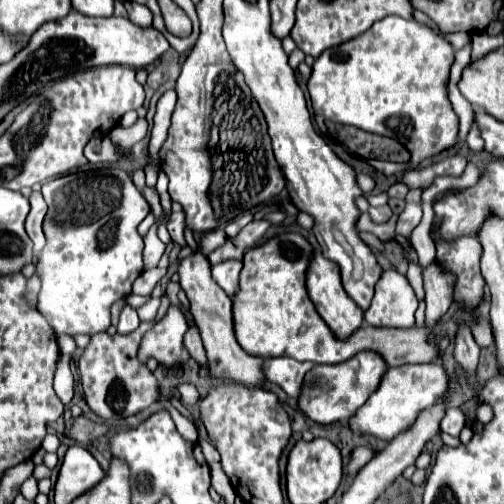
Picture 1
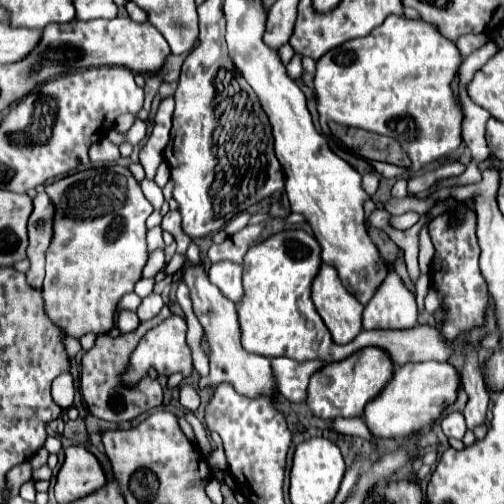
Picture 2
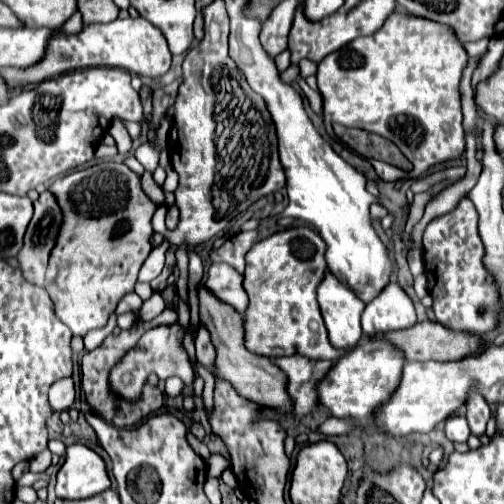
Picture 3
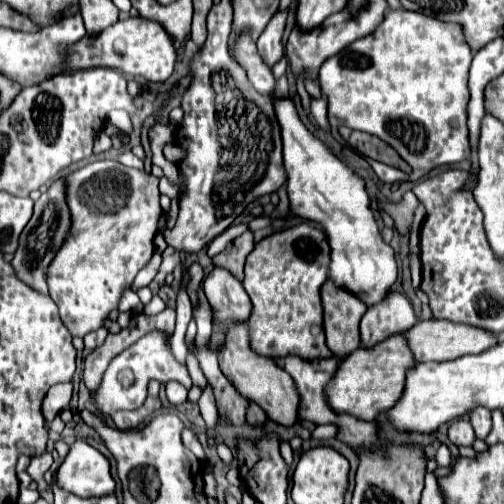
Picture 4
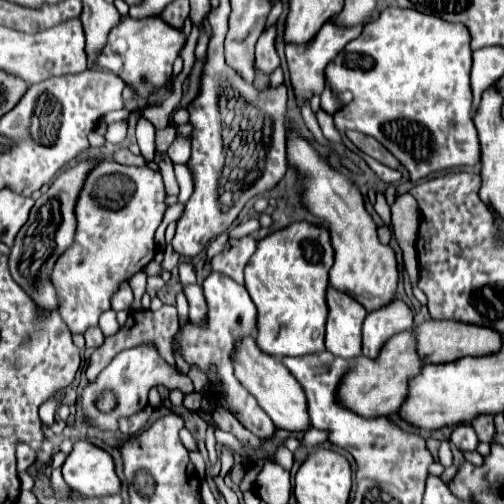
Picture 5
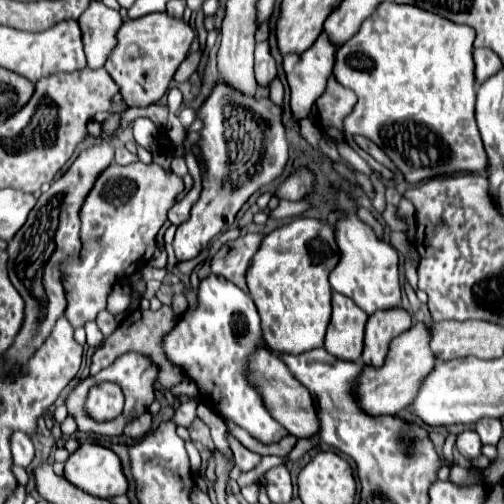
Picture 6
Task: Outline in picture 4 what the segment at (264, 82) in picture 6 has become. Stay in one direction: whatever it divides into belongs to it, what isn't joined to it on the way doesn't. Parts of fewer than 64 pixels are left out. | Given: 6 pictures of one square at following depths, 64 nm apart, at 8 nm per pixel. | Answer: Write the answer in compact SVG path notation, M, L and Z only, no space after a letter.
M278 10L258 38L258 52L264 58L264 62L270 66L274 66L284 56L282 34L284 34L286 18L288 18L288 10Z

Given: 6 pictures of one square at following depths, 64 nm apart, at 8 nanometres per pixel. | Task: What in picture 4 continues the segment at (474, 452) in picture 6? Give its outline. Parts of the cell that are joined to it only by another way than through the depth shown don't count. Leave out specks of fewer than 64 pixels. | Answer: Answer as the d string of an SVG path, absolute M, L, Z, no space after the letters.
M458 418L458 420L454 420L454 422L450 424L450 428L448 428L448 438L450 438L450 442L454 442L456 446L460 446L460 444L472 446L472 442L474 442L476 436L474 436L474 430L472 430L468 418Z

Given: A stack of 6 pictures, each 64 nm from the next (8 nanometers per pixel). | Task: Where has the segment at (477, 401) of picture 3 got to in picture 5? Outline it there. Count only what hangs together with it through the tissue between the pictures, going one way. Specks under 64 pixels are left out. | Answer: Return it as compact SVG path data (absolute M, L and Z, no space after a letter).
M484 414L484 416L476 416L476 420L470 422L480 438L480 442L488 442L492 444L492 436L494 436L494 422L492 422L492 416Z

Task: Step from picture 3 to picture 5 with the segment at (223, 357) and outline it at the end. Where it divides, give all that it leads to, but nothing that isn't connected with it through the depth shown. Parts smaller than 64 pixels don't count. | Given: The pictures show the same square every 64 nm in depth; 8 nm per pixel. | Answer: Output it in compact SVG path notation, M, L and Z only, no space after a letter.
M246 336L244 340L240 340L240 344L236 344L236 352L232 352L232 362L234 362L234 374L238 382L248 392L252 392L260 408L272 418L272 422L278 428L284 428L284 430L308 428L310 420L308 420L308 406L306 406L304 390L300 388L300 384L296 384L288 368L284 368L284 364L278 358L260 352L254 338Z

